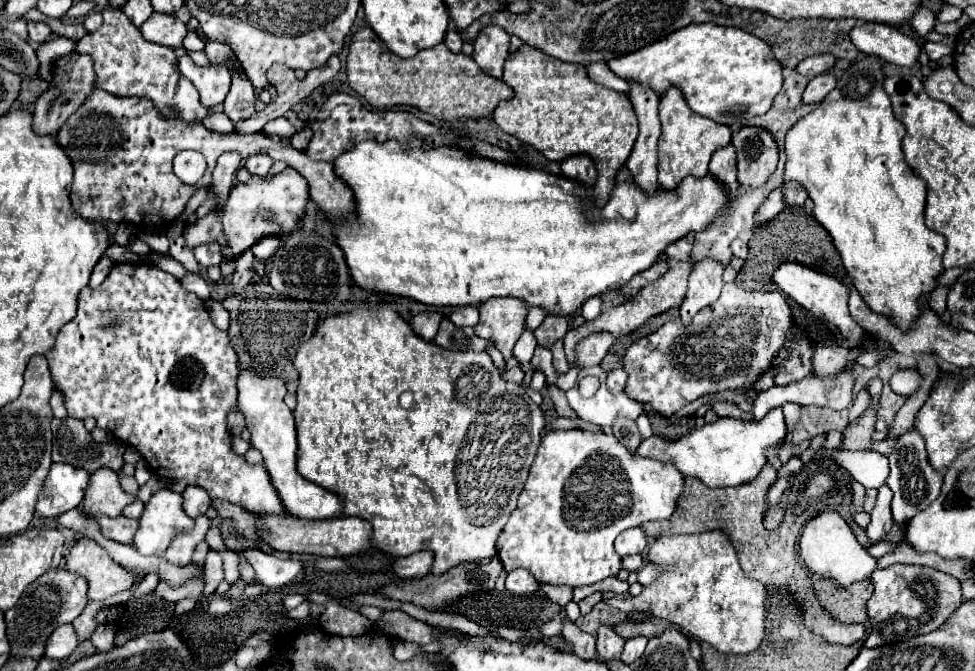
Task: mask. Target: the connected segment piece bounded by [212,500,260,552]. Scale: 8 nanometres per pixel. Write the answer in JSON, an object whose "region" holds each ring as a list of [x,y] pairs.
{"region":[[[212,500],[212,504],[218,508],[218,516],[222,520],[220,522],[222,536],[230,550],[242,552],[244,546],[254,546],[260,542],[250,512],[246,512],[238,504],[228,504],[224,500]]]}

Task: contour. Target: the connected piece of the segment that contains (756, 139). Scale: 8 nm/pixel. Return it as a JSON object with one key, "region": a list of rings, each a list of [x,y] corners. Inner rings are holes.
{"region":[[[744,126],[732,138],[738,164],[738,182],[744,188],[762,188],[774,174],[778,148],[772,136],[762,128]]]}

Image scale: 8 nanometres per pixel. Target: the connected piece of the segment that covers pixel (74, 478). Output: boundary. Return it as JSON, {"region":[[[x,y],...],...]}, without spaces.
{"region":[[[52,464],[44,488],[40,490],[36,512],[44,518],[54,518],[78,508],[84,498],[88,476],[90,474],[82,468],[72,468],[70,464]]]}

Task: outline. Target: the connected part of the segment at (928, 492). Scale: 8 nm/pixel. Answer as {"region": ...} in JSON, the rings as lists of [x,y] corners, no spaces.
{"region":[[[910,430],[910,432],[902,434],[896,440],[896,446],[890,452],[888,460],[890,460],[890,476],[886,480],[886,486],[894,492],[894,498],[892,498],[892,518],[898,524],[906,524],[908,520],[914,518],[914,514],[918,514],[924,508],[928,508],[940,496],[942,474],[930,466],[930,462],[926,458],[924,438],[916,430]]]}

